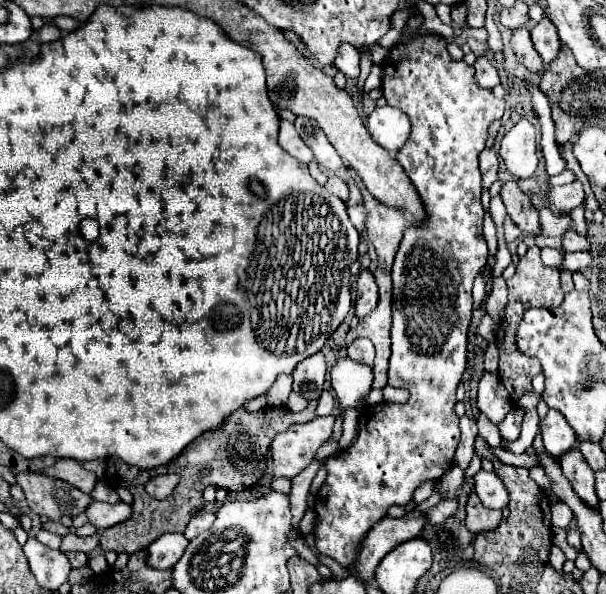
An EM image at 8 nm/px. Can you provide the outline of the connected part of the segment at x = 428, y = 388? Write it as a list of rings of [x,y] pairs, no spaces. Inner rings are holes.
[[[404,26],[402,34],[402,40],[394,44],[382,60],[382,94],[390,106],[406,112],[412,122],[412,134],[396,154],[396,160],[416,186],[428,212],[428,220],[422,226],[418,224],[416,228],[408,228],[404,232],[392,266],[394,322],[388,384],[406,388],[410,400],[406,404],[382,402],[380,408],[364,406],[360,410],[360,428],[354,444],[326,462],[328,478],[318,490],[314,506],[318,514],[318,524],[314,530],[316,548],[320,554],[334,558],[344,568],[352,566],[360,540],[380,518],[386,516],[390,506],[406,506],[412,502],[412,494],[420,482],[438,480],[454,464],[454,450],[460,440],[460,418],[454,414],[454,404],[456,388],[466,370],[466,334],[472,316],[472,282],[488,258],[486,242],[480,238],[484,208],[480,204],[482,178],[478,170],[478,154],[486,148],[490,122],[502,118],[504,114],[504,100],[496,98],[492,90],[478,86],[472,66],[464,60],[456,62],[450,58],[442,34],[432,30],[420,32],[410,26]]]

